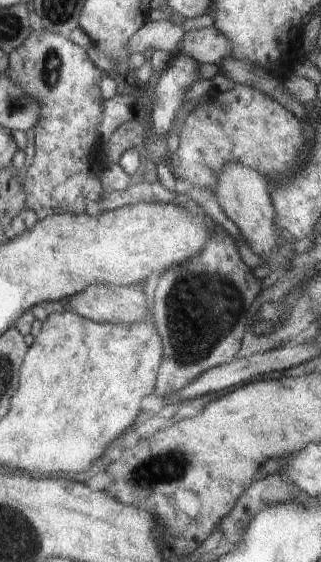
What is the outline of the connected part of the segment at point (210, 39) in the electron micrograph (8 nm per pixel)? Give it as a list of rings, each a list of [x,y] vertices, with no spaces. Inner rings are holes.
[[[206,27],[185,32],[171,54],[181,54],[200,64],[221,68],[223,60],[233,54],[233,42],[217,28]]]

